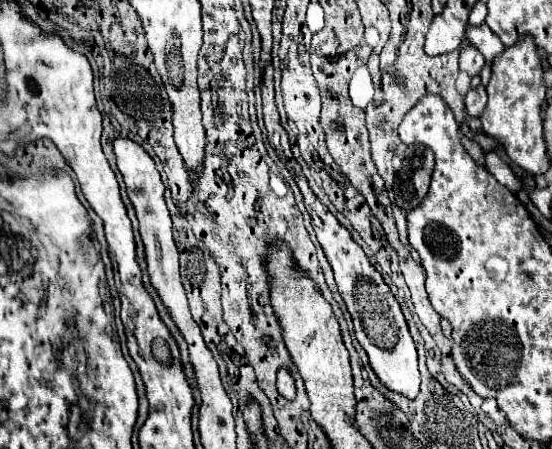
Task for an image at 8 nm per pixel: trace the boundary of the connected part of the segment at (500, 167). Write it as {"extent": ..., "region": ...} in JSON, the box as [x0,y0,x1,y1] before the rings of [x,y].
{"extent":[485,152,521,194],"region":[[[489,152],[485,156],[485,168],[497,178],[499,184],[503,184],[507,190],[511,190],[513,194],[519,194],[521,190],[521,180],[513,174],[513,170],[495,154],[495,152]]]}

